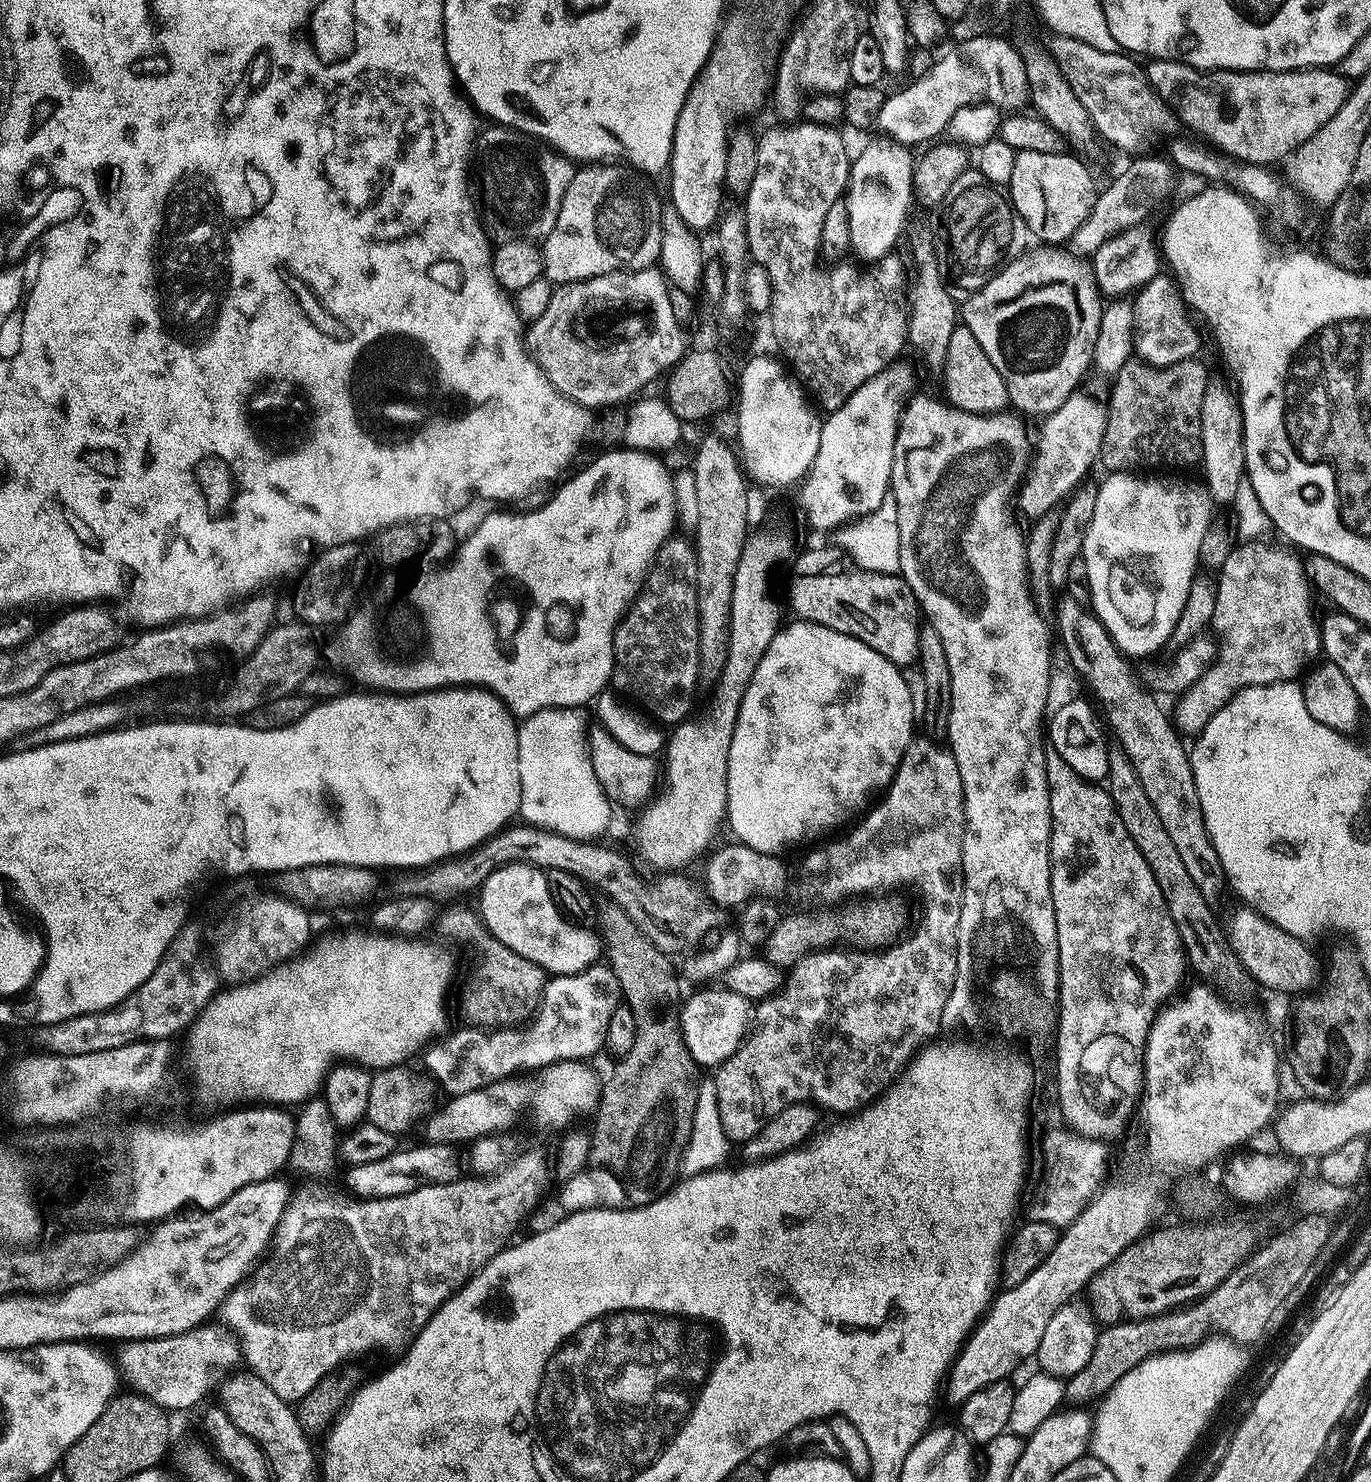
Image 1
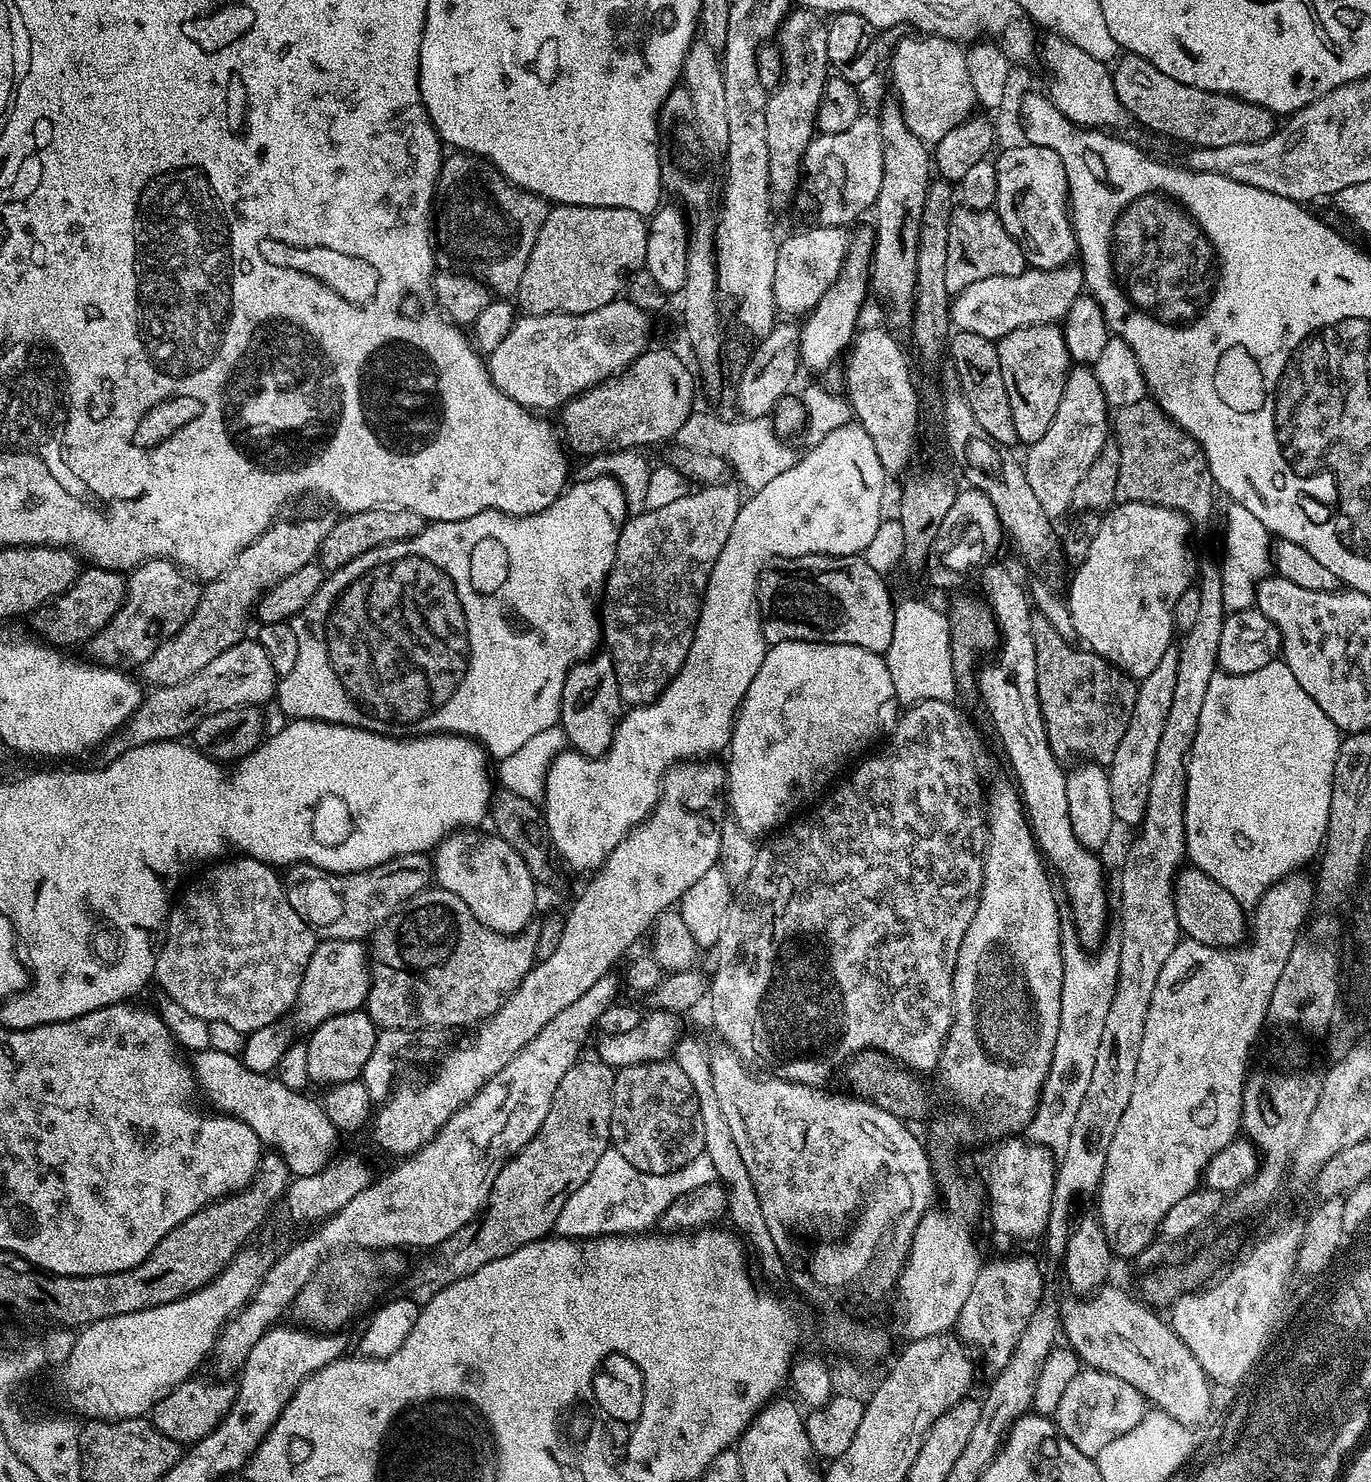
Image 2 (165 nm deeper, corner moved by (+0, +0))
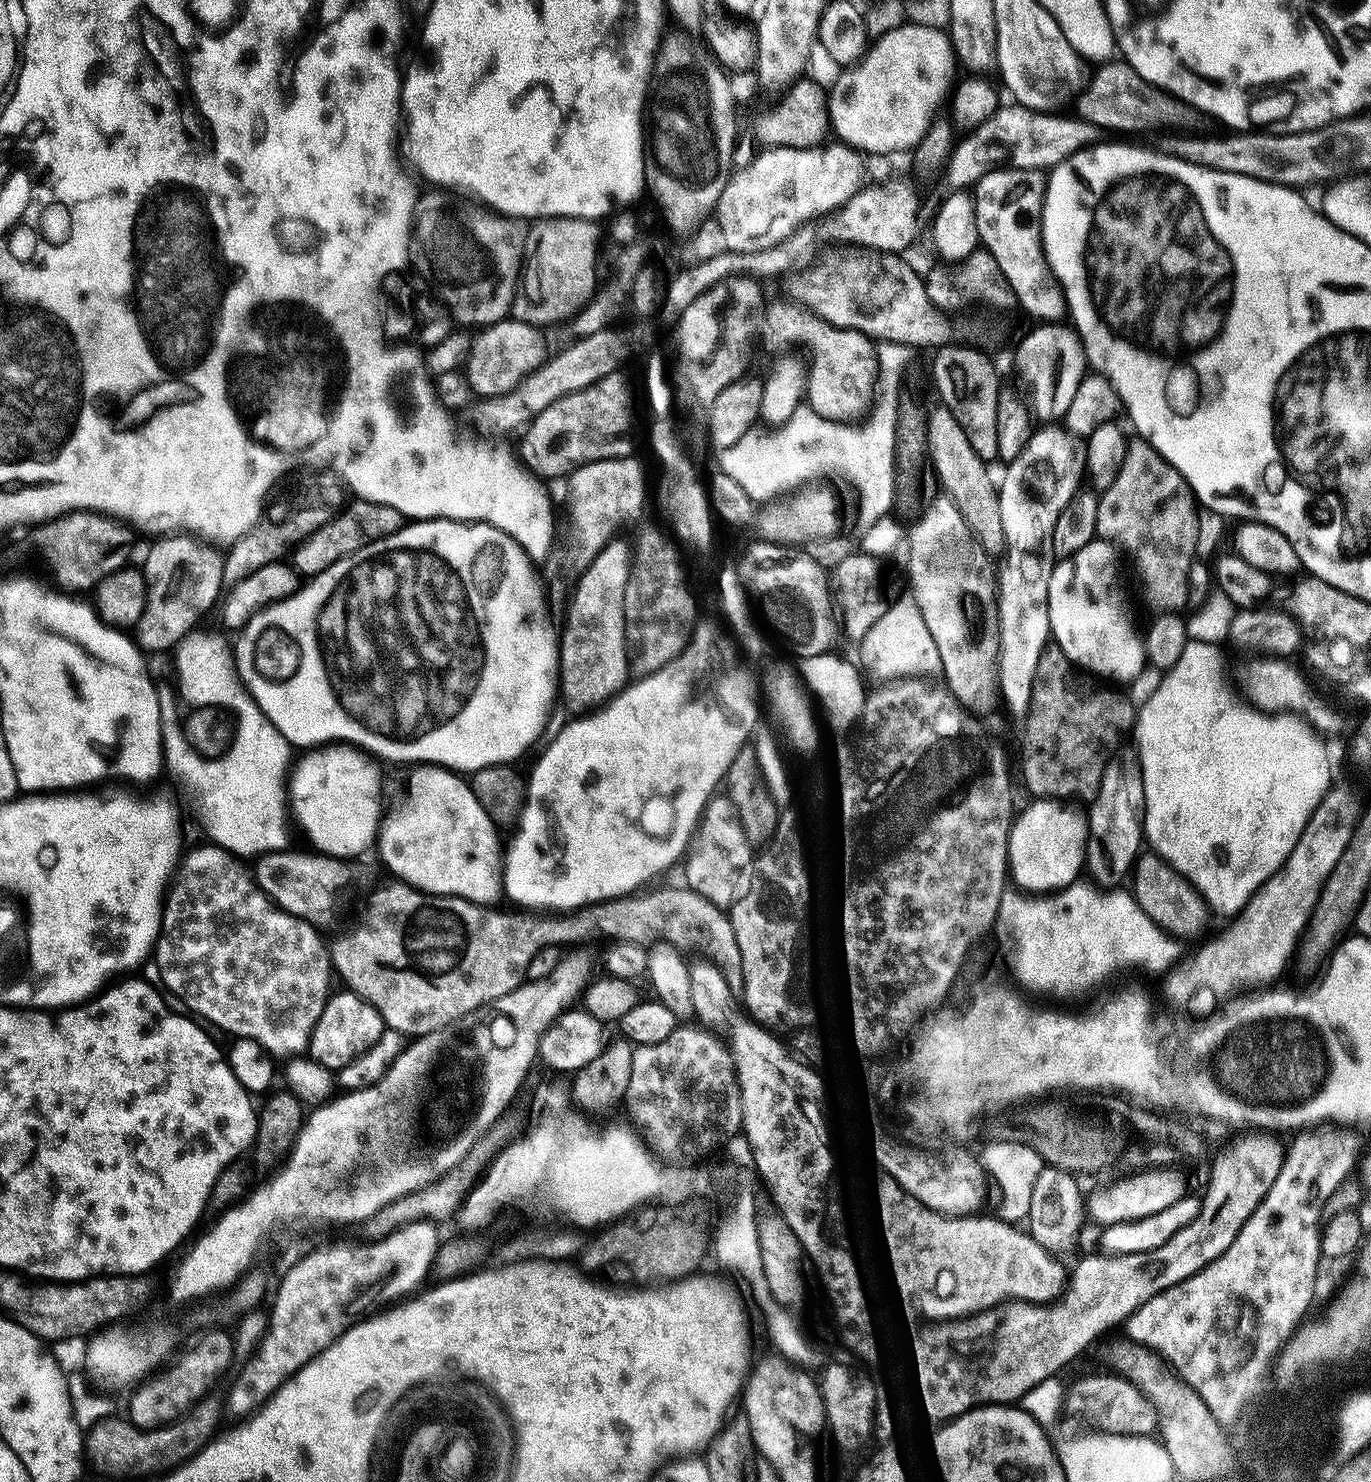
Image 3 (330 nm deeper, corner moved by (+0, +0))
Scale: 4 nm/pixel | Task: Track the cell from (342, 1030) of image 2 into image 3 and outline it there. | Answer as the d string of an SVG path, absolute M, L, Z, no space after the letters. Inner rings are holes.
M351 990L329 995L326 1006L318 1018L308 1042L307 1055L317 1063L331 1070L339 1070L354 1062L386 1031L384 1019L361 996Z

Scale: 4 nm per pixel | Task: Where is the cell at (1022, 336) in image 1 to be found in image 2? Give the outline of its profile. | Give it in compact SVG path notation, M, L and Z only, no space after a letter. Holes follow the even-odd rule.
M1059 323L1035 324L1014 330L995 341L998 362L1002 366L1002 382L1006 382L1006 394L1010 394L1010 411L1014 417L1014 430L1018 430L1018 441L1029 446L1037 443L1055 418L1058 404L1063 396L1070 371L1068 347L1064 341L1064 329Z

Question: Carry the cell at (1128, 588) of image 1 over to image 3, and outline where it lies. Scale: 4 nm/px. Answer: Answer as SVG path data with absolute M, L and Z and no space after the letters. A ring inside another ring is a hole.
M1095 538L1068 559L1059 561L1052 569L1049 584L1051 639L1055 647L1063 650L1073 665L1089 668L1089 673L1112 682L1132 680L1146 667L1145 641L1141 633L1136 633L1124 605L1116 577L1116 556L1113 545Z

